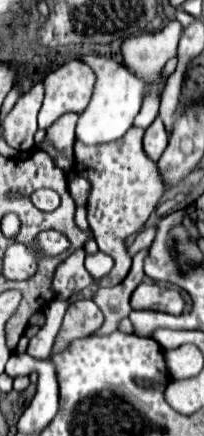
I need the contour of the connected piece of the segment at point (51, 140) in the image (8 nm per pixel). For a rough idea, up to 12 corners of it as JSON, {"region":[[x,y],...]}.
{"region":[[77,114],[61,116],[39,146],[65,172],[75,160]]}

